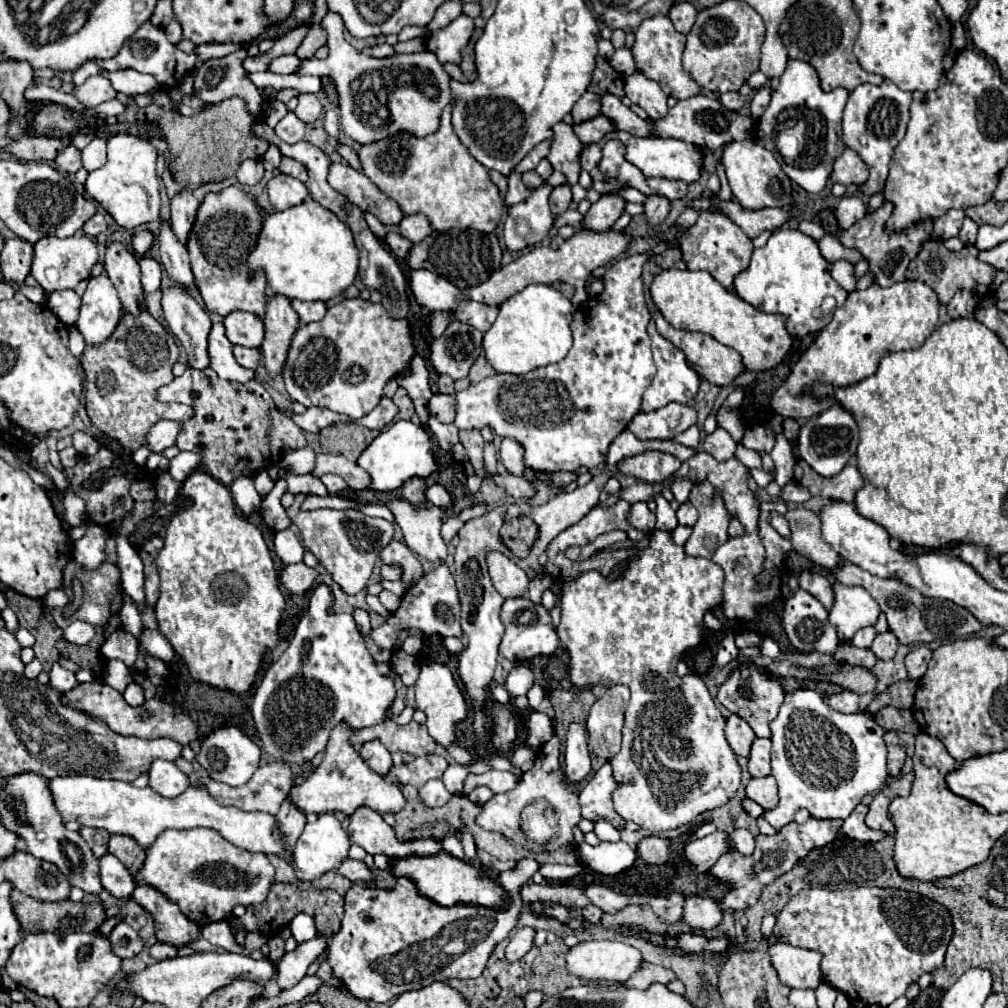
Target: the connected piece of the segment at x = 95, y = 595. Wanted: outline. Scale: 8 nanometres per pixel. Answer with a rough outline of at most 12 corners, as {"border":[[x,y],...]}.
{"border":[[104,562],[78,570],[84,602],[72,620],[102,628],[120,570]]}

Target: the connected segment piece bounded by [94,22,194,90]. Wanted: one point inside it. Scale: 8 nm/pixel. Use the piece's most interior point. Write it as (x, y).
(148, 50)

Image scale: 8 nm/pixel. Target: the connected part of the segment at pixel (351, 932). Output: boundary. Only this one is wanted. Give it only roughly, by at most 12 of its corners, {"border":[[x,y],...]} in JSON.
{"border":[[522,858],[506,910],[444,908],[400,878],[352,886],[326,956],[338,988],[390,1002],[478,978],[516,926]]}

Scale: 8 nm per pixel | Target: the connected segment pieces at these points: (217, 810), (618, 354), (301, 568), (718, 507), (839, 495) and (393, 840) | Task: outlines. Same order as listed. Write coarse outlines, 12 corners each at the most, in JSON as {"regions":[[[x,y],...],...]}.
{"regions":[[[92,776],[52,778],[66,822],[128,834],[206,826],[294,862],[276,816],[190,786],[170,800]],[[646,254],[604,274],[558,364],[456,392],[532,470],[600,468],[654,378]],[[304,562],[282,572],[282,584],[292,594],[314,586],[318,572]],[[694,484],[690,502],[700,518],[684,544],[686,554],[712,558],[728,542],[732,520],[714,486]],[[798,460],[794,478],[814,496],[854,502],[864,486],[860,472],[846,466],[824,478]],[[358,808],[350,842],[368,854],[430,856],[438,840],[398,842],[394,830],[370,808]]]}

